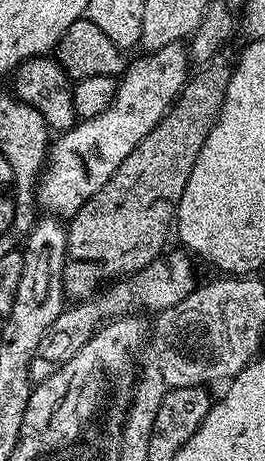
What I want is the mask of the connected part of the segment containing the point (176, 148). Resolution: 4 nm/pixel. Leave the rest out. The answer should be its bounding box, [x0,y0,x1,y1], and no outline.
[63,55,233,303]

